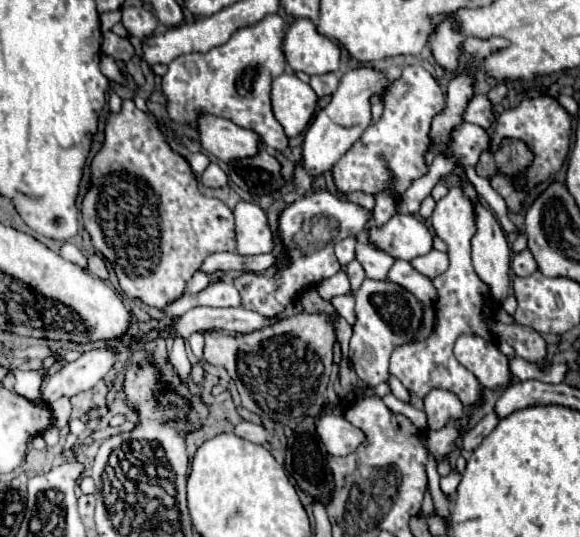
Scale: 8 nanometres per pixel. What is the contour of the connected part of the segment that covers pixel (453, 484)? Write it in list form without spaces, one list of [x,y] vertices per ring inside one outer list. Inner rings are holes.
[[[452,471],[448,477],[442,477],[442,479],[440,479],[440,487],[442,487],[444,495],[448,497],[450,505],[452,505],[452,501],[454,501],[454,497],[456,497],[456,487],[458,487],[458,483],[460,483],[460,473],[458,473],[458,471]]]

